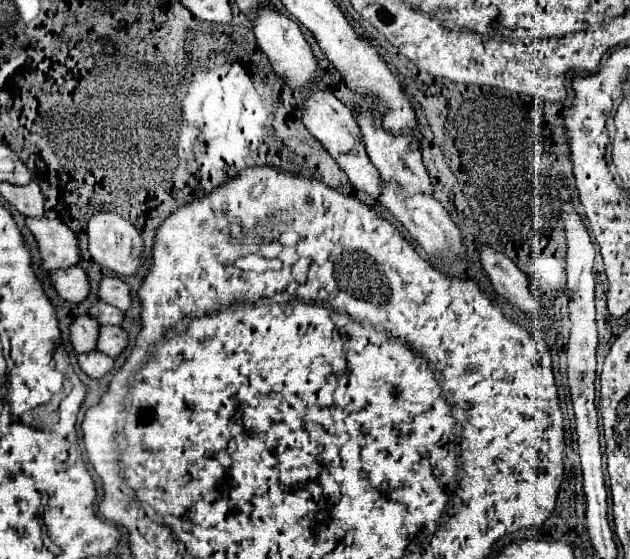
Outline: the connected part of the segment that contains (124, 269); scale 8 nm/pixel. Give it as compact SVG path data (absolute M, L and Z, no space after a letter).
M95 213L87 223L89 253L93 263L117 275L133 275L143 259L143 245L137 229L117 213Z

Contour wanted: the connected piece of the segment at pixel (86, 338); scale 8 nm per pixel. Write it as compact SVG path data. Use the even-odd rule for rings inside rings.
M79 315L69 327L69 341L75 353L87 353L97 347L99 323L89 315Z

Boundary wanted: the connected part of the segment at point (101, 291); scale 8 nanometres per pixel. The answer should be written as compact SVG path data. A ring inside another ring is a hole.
M103 277L99 281L99 289L97 289L97 295L101 301L109 303L109 305L115 305L117 309L121 311L127 311L129 305L131 305L131 297L129 297L129 287L119 279L119 277Z

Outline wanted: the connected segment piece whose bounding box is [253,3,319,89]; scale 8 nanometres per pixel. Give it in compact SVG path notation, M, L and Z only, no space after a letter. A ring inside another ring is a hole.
M273 3L259 7L255 15L257 17L253 19L253 31L257 37L259 49L269 57L273 71L277 75L289 79L293 89L301 89L301 87L311 85L319 77L319 69L317 69L317 59L313 57L311 47L305 41L299 25L293 19L289 19L287 15L283 15L281 11L277 11ZM309 71L313 71L313 73L309 73Z

